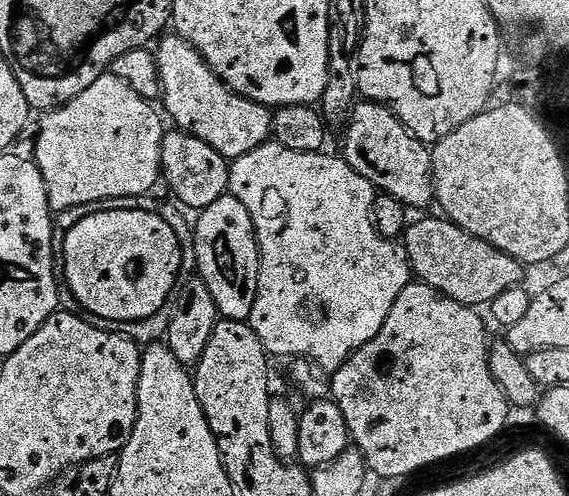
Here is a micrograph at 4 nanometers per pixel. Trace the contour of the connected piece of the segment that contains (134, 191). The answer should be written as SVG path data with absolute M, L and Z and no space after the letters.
M107 71L103 73L100 79L96 79L96 83L92 83L92 87L88 87L88 91L80 91L80 95L76 95L76 99L72 99L68 104L47 112L43 116L46 118L43 119L42 126L38 129L38 146L35 147L34 153L32 152L32 157L38 169L44 175L50 208L55 214L66 212L70 208L81 207L84 204L96 203L97 200L116 199L117 197L137 199L137 197L144 196L157 181L160 181L164 128L162 129L163 118L160 116L160 113L160 118L158 118L158 113L154 108L155 106L147 101L146 98L140 96L136 91L132 91L132 87L128 87L128 83L124 83L124 79L120 79L114 76L113 72Z

